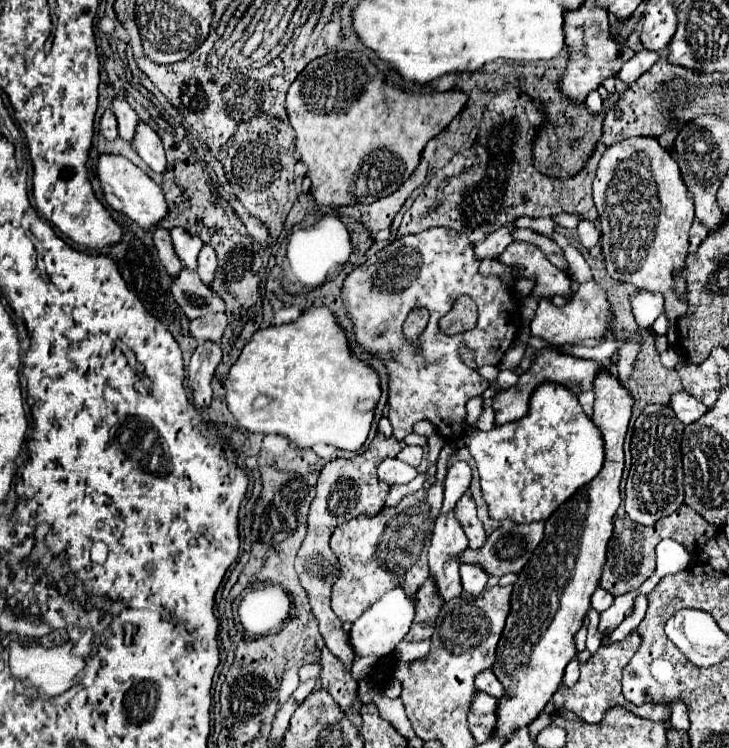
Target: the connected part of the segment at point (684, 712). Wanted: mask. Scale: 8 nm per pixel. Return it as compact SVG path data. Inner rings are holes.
M676 699L676 701L670 701L670 707L672 707L670 725L672 725L672 727L676 727L676 729L690 729L690 721L688 721L688 707L686 707L686 703L680 703L680 701Z

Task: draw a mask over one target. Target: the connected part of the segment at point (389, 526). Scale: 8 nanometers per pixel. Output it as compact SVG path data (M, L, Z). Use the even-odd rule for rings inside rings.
M434 483L430 489L420 489L406 495L396 507L384 507L374 519L360 515L338 525L330 541L330 547L340 561L340 579L332 587L332 611L344 623L356 621L362 611L392 587L402 585L406 591L410 591L410 595L414 595L426 581L430 531L440 513L442 499L442 483Z

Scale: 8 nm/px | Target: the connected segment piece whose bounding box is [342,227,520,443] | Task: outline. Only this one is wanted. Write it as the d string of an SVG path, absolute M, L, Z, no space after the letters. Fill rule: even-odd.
M438 227L396 239L378 253L374 265L364 263L344 279L342 297L352 315L356 339L364 349L378 353L388 367L388 419L398 441L412 433L412 425L422 419L432 421L442 439L450 443L460 439L464 435L466 403L472 397L482 395L490 387L490 381L460 361L458 345L464 343L474 351L478 367L498 365L518 335L518 307L512 291L498 275L480 275L478 265L480 259L466 235ZM460 295L474 299L480 311L480 321L468 333L444 335L438 329L438 319L452 309L452 303ZM414 307L426 307L430 319L422 337L416 343L410 343L402 325Z

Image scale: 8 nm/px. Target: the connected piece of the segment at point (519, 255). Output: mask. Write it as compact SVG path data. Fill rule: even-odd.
M514 241L506 247L506 251L500 255L500 261L508 267L522 267L524 277L534 277L536 297L554 297L554 295L570 295L570 277L564 275L556 265L552 265L546 255L532 243Z

